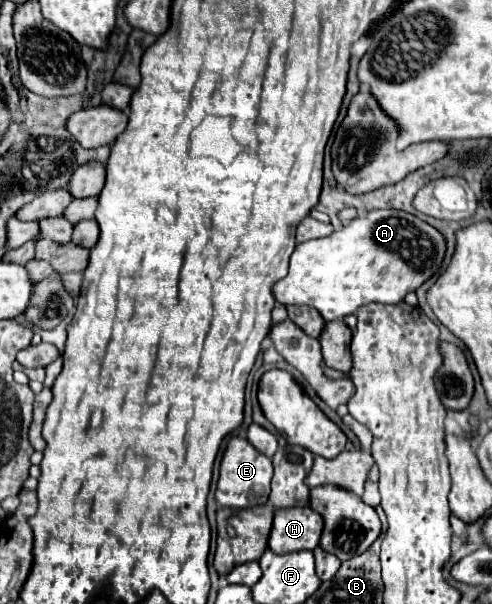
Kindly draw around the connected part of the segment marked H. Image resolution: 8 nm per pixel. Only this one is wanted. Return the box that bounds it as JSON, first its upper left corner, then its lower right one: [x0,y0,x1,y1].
[269,506,323,554]

